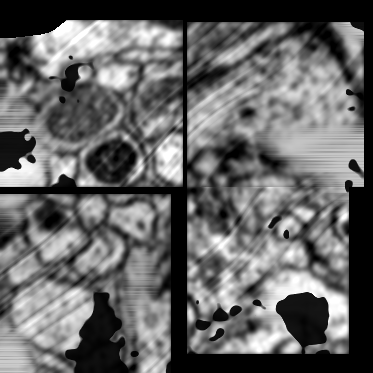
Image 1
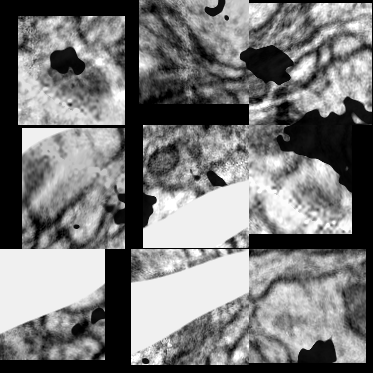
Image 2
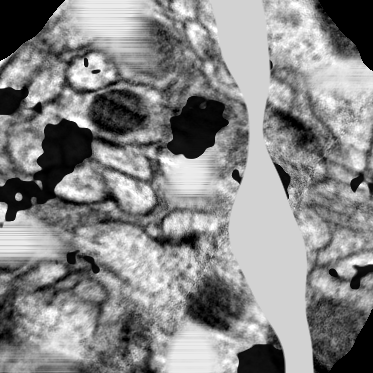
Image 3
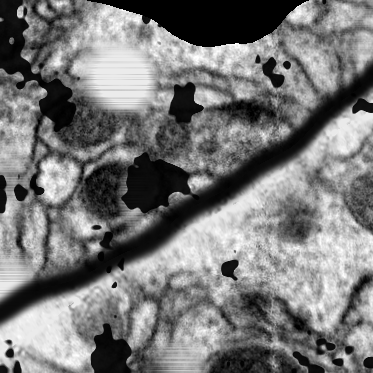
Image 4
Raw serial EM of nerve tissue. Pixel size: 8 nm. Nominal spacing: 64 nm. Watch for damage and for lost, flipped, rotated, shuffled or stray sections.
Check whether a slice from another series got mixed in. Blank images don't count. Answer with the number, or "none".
none

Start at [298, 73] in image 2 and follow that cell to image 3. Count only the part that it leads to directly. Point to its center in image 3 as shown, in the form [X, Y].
[42, 277]

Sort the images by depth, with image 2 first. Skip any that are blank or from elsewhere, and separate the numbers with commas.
2, 3, 4, 1

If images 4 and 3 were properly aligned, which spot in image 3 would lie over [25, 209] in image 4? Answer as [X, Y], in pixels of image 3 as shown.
[49, 72]

